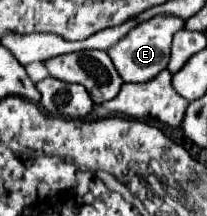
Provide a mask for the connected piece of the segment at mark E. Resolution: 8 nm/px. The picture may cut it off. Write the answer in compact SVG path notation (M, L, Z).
M155 16L137 28L133 28L125 40L117 42L113 48L109 48L109 56L121 74L125 82L149 82L153 80L161 70L167 68L169 56L171 56L171 40L173 34L185 28L185 20L175 18L175 16Z

